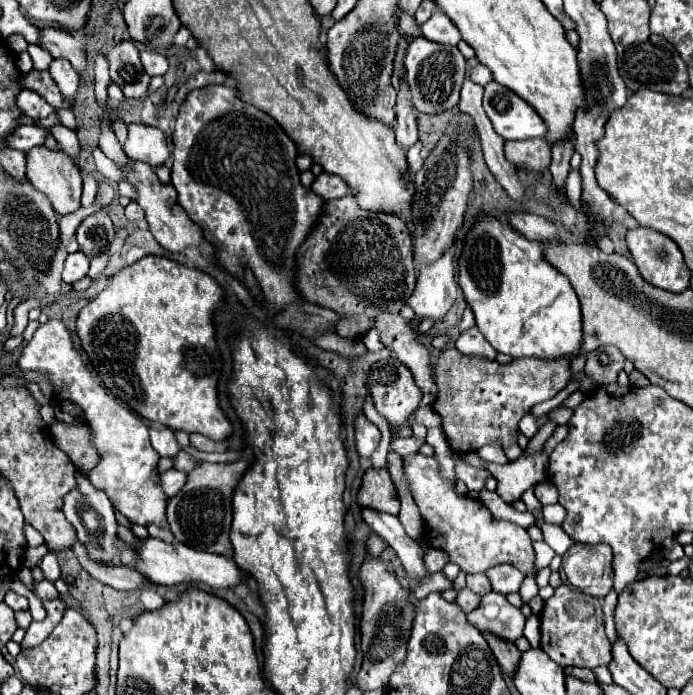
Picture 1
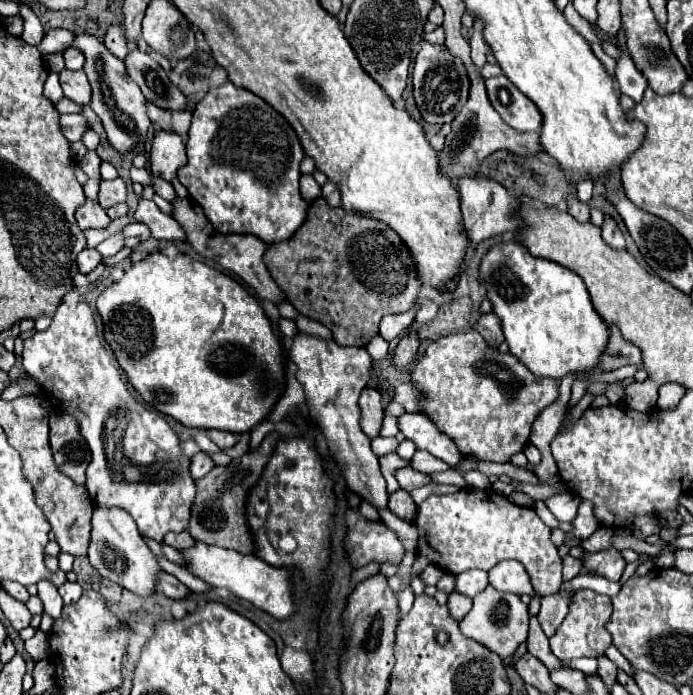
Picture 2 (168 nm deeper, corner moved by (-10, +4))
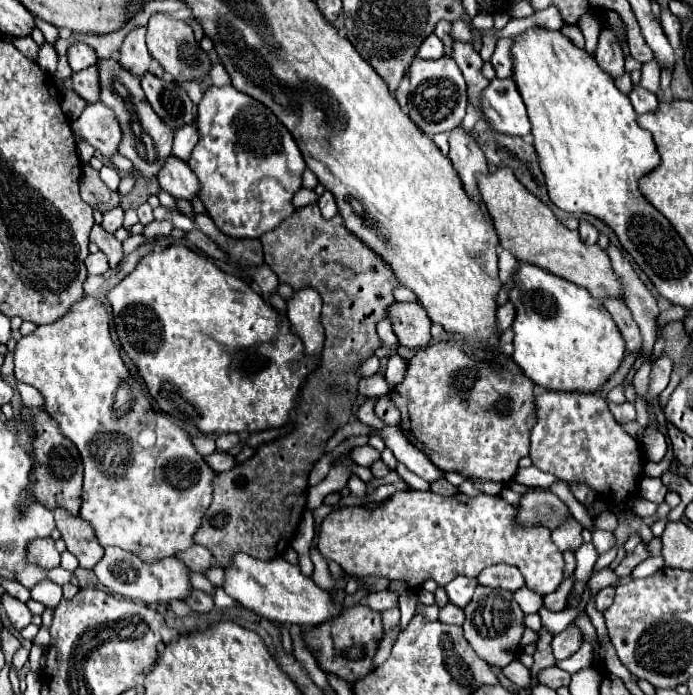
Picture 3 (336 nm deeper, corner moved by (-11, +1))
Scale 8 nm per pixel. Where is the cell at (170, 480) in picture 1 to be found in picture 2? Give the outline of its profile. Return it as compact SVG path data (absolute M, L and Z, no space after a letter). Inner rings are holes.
M198 452L196 456L192 456L190 460L190 476L194 480L200 480L206 472L210 472L214 468L214 462L204 454L204 452Z

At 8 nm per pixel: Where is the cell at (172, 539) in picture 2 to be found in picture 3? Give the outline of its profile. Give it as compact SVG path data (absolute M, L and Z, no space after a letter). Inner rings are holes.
M191 545L191 549L177 553L177 557L183 559L191 571L199 571L199 573L205 573L213 565L213 555L209 553L209 549L201 545Z

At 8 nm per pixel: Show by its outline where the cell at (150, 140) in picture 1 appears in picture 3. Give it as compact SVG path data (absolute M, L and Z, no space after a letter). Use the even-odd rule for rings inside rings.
M177 157L167 159L167 165L163 165L157 179L159 179L161 189L167 191L175 199L191 201L197 197L201 189L201 183L195 177L195 173L189 169L185 161L179 161Z

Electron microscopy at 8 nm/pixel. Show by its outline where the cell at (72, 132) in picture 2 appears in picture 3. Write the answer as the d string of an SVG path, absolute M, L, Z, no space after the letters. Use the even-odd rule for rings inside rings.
M89 103L81 117L71 123L71 129L83 135L83 139L105 159L111 159L119 149L121 127L113 109L105 103Z

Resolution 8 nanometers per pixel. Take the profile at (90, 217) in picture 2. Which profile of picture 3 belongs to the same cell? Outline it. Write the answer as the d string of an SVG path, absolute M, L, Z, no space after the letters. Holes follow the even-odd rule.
M93 225L93 229L91 229L91 241L95 241L95 243L99 245L99 249L107 255L109 267L111 267L111 269L119 269L121 259L123 259L121 243L119 243L111 233L107 235L101 225Z

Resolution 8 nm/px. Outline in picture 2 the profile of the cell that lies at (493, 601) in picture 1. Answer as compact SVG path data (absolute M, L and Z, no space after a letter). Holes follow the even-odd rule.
M486 586L480 594L474 596L472 610L460 620L460 630L464 636L488 646L502 658L510 658L514 656L516 648L528 638L528 620L528 606L520 600L520 596L504 594L492 586Z

